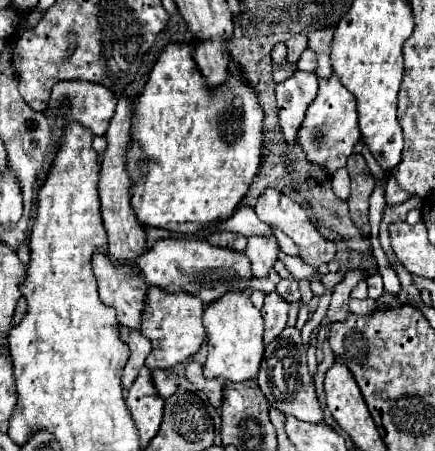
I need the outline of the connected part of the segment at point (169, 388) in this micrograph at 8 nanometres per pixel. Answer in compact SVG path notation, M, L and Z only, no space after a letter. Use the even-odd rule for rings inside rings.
M153 370L153 384L157 394L165 400L177 390L177 374L171 370Z

